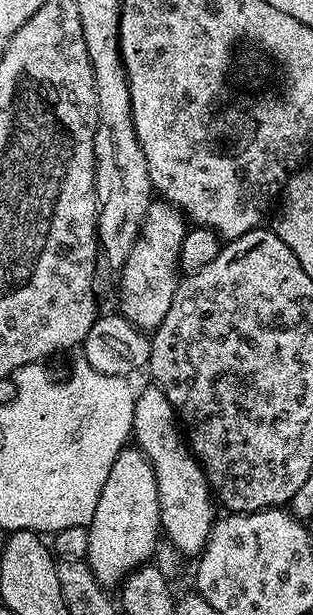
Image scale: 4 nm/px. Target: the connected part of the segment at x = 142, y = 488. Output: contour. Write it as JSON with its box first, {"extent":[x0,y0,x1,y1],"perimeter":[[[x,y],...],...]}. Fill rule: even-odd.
{"extent":[86,448,162,587],"perimeter":[[[125,448],[118,459],[114,459],[110,475],[106,475],[106,487],[102,487],[102,495],[98,495],[98,507],[94,507],[92,521],[86,528],[90,535],[86,560],[105,587],[116,585],[133,569],[153,560],[162,537],[158,483],[152,464],[139,448]]]}

